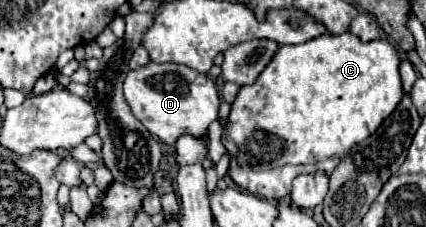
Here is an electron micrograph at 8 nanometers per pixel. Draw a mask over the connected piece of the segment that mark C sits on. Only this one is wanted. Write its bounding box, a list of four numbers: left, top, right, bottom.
[222,31,402,199]

